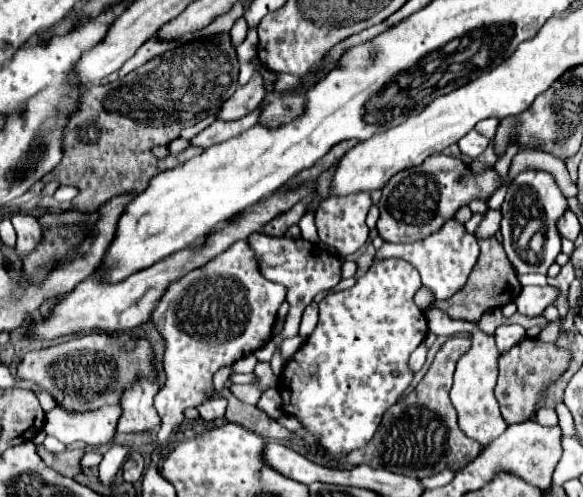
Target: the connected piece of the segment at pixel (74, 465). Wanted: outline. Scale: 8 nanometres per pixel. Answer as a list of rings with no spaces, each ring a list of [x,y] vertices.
[[[37,445],[37,453],[47,467],[55,469],[57,473],[63,473],[65,477],[75,477],[77,473],[81,473],[79,459],[83,457],[83,449],[71,449],[71,451],[67,449],[63,453],[51,453],[51,451],[45,451],[43,445]]]

